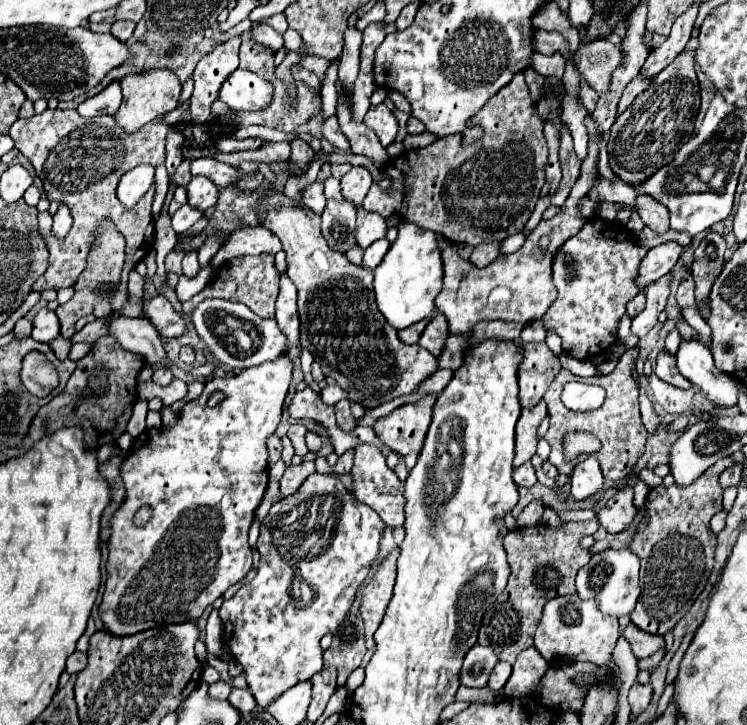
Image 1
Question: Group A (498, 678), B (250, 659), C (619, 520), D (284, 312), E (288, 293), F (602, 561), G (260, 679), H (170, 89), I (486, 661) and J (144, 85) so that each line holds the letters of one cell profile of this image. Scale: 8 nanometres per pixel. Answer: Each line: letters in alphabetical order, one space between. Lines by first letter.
A
B G
C
D E
F
H J
I

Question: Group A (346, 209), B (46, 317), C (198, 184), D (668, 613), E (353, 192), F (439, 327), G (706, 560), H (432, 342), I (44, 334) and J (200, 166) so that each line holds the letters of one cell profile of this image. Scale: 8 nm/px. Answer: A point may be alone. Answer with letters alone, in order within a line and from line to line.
A
B I
C
D G
E
F H
J

